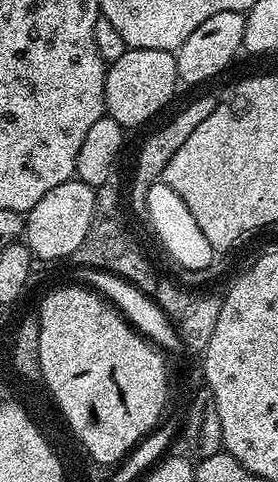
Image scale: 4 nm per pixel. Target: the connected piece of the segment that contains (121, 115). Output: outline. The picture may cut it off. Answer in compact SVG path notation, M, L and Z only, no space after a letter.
M127 48L119 60L108 63L105 71L105 109L108 117L126 128L149 122L169 101L179 87L177 56L172 50Z

